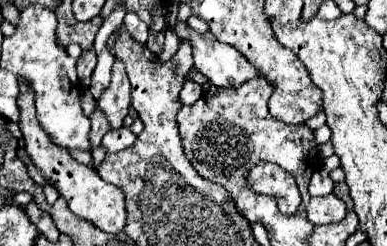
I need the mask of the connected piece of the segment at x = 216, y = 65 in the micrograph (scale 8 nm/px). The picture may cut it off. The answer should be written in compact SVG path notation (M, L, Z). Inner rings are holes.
M177 21L173 27L175 35L181 41L189 41L193 49L193 69L203 73L217 87L239 87L245 79L257 77L253 65L241 57L235 47L223 45L215 39L213 33L195 33L187 27L185 21Z

